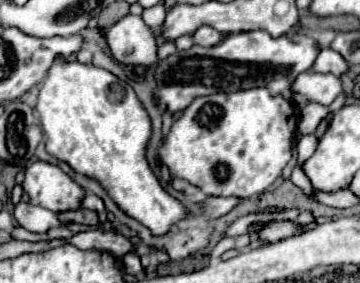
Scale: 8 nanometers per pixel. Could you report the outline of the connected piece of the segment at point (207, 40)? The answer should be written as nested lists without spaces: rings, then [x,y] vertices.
[[[201,26],[201,28],[195,30],[195,34],[193,34],[193,42],[199,44],[199,46],[215,46],[215,44],[221,42],[221,38],[223,38],[223,34],[217,32],[217,30],[211,28],[211,26]]]

